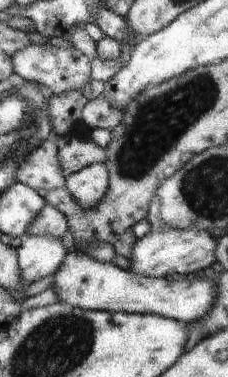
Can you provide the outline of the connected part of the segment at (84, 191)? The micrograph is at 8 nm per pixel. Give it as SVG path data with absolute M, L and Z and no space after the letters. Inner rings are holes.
M93 164L66 177L66 188L82 208L97 207L106 196L109 186L105 164Z

